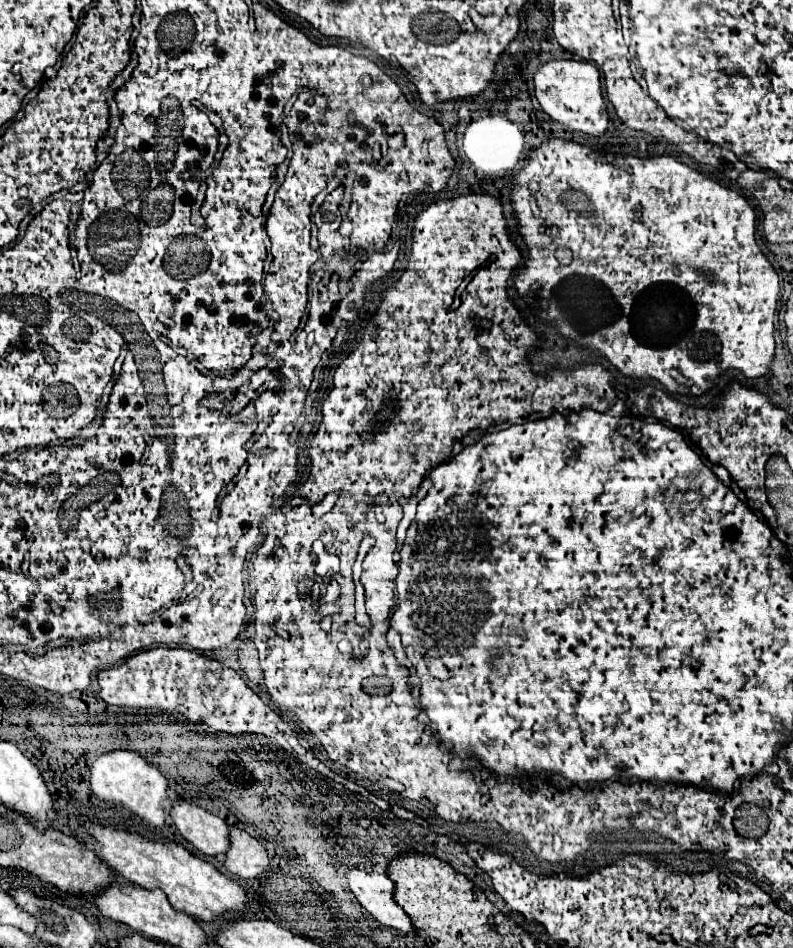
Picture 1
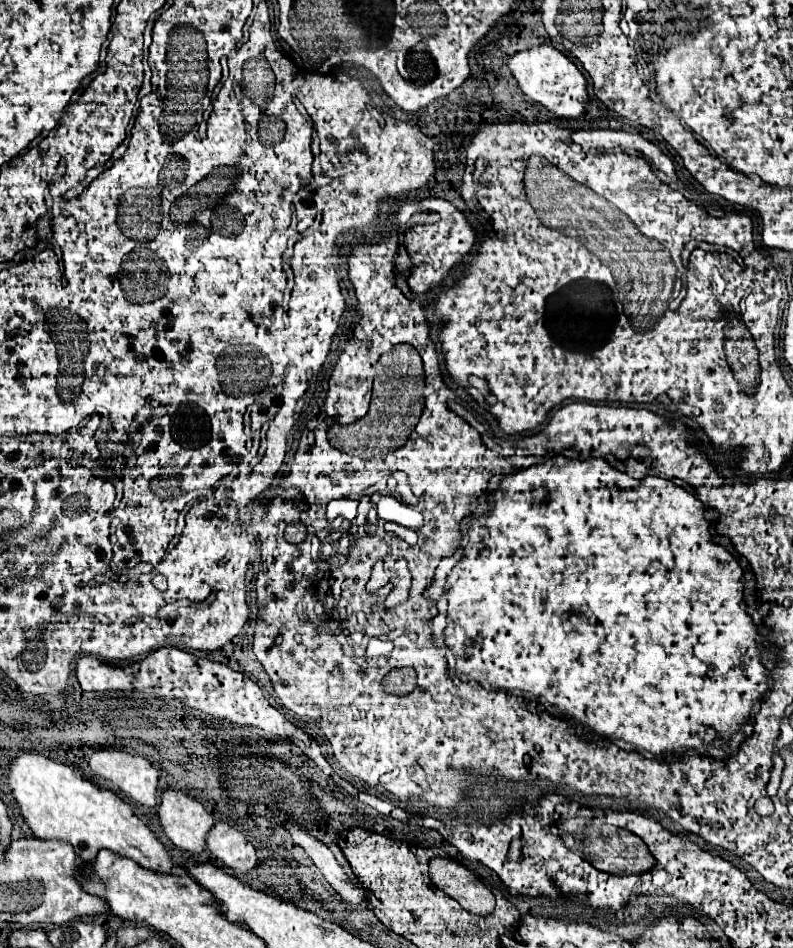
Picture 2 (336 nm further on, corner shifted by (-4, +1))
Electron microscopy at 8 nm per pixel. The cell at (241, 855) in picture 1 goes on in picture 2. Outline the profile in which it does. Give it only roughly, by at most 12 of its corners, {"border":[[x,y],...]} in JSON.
{"border":[[226,822],[206,844],[238,874],[258,866],[254,846]]}

